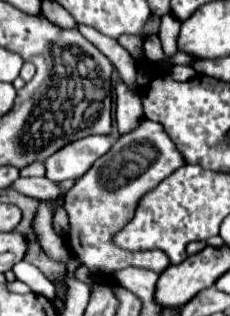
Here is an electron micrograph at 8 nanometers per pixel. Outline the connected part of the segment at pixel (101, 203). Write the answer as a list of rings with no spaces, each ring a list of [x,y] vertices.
[[[141,120],[139,126],[123,136],[111,146],[111,150],[101,156],[87,174],[83,174],[75,186],[65,194],[65,212],[69,216],[69,232],[65,236],[67,248],[75,254],[77,262],[87,266],[97,276],[111,276],[123,268],[135,266],[153,272],[163,272],[169,266],[169,258],[159,250],[151,252],[125,252],[115,248],[113,234],[121,230],[134,216],[139,198],[153,190],[163,178],[181,168],[183,156],[165,134],[163,126],[153,120]]]

